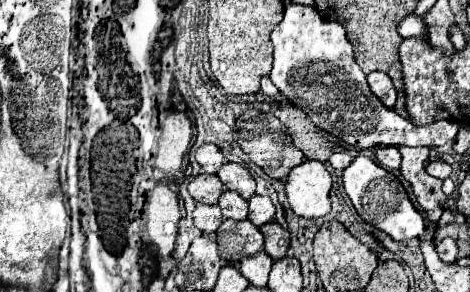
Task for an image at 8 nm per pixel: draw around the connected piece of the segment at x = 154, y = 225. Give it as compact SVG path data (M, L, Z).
M157 184L157 188L153 190L145 210L145 218L151 242L157 246L163 260L171 260L179 228L177 224L181 220L181 210L177 194L167 184Z

